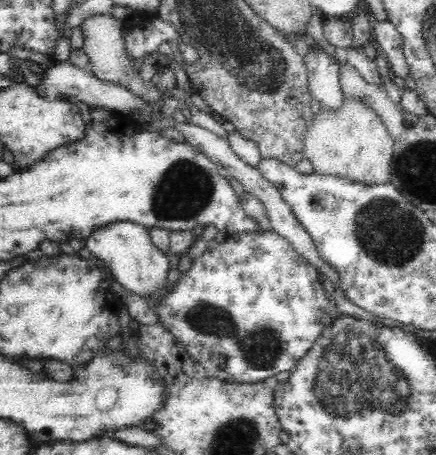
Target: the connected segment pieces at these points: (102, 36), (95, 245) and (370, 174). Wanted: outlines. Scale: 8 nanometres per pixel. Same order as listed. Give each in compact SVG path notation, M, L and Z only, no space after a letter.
M110 12L98 13L84 17L80 30L82 30L82 36L84 37L83 50L89 58L89 68L97 77L110 80L118 85L122 85L122 87L126 87L126 89L132 89L134 93L138 93L146 101L156 102L161 98L160 91L154 87L152 81L143 82L140 72L138 74L133 72L131 62L129 62L123 51L124 30L122 22L114 18Z
M129 222L110 224L92 233L85 241L85 247L92 253L92 261L102 260L108 266L110 274L122 288L153 305L152 296L168 282L170 260L166 253L152 245L148 231L139 224Z
M345 99L338 112L326 112L321 109L313 116L303 143L304 158L312 162L314 173L318 176L339 176L352 184L361 184L364 187L391 183L391 158L394 152L392 139L378 116L359 100Z

